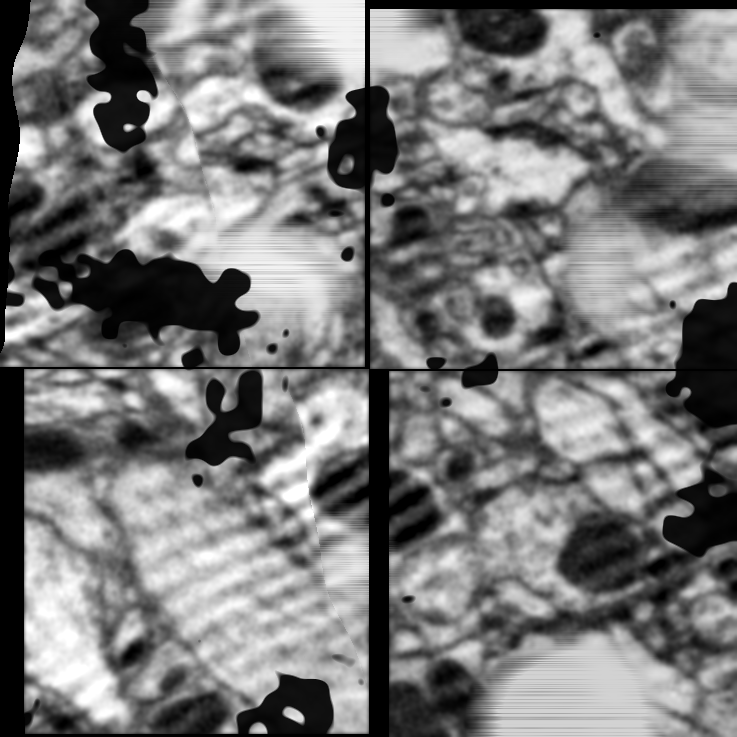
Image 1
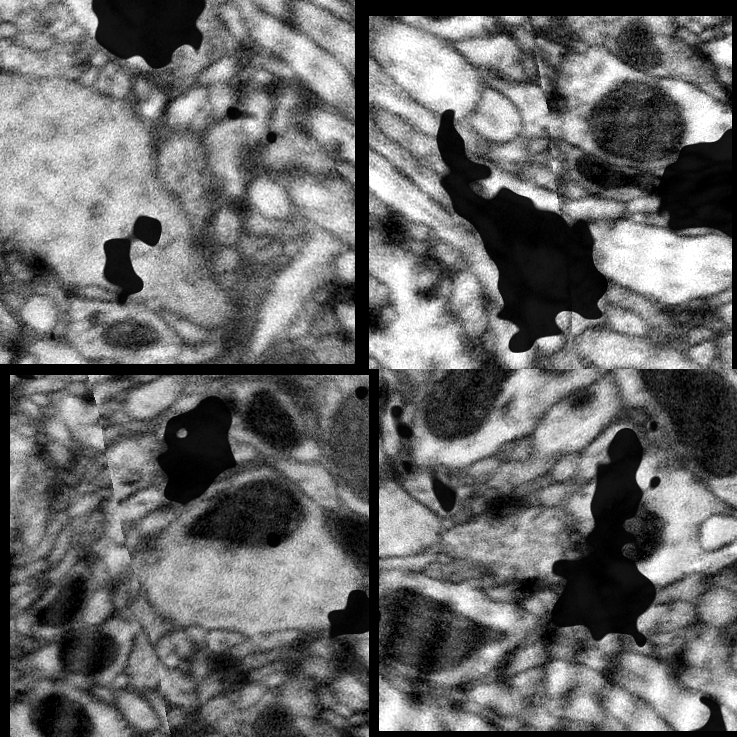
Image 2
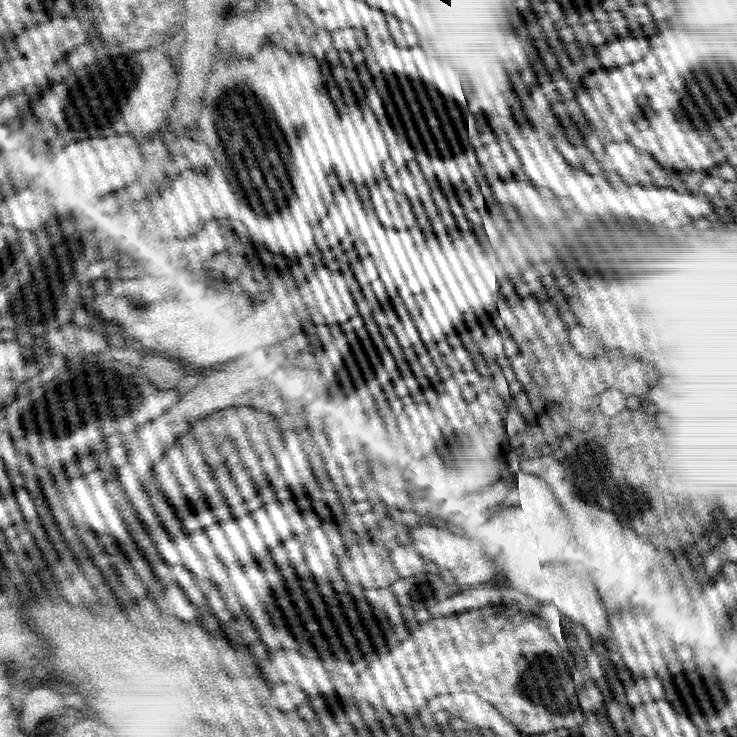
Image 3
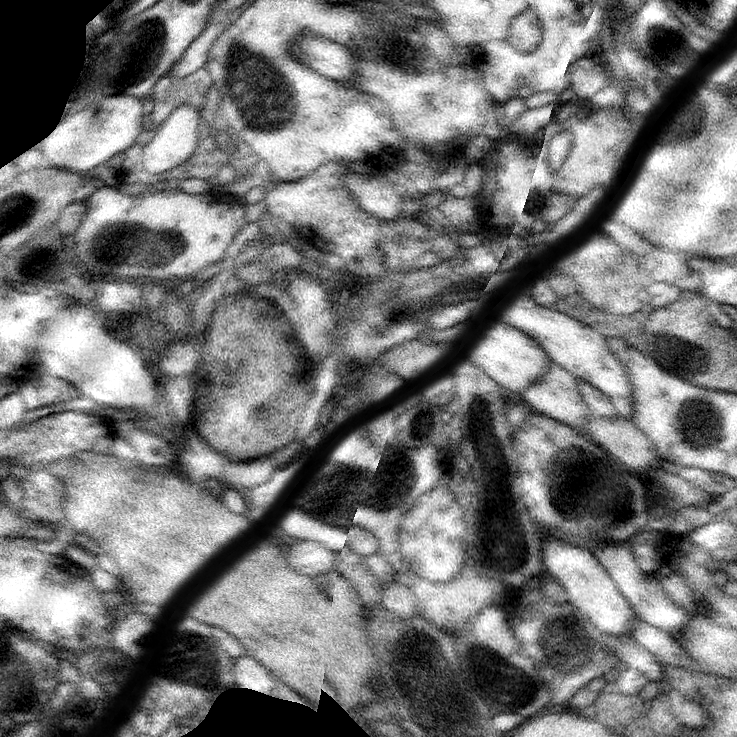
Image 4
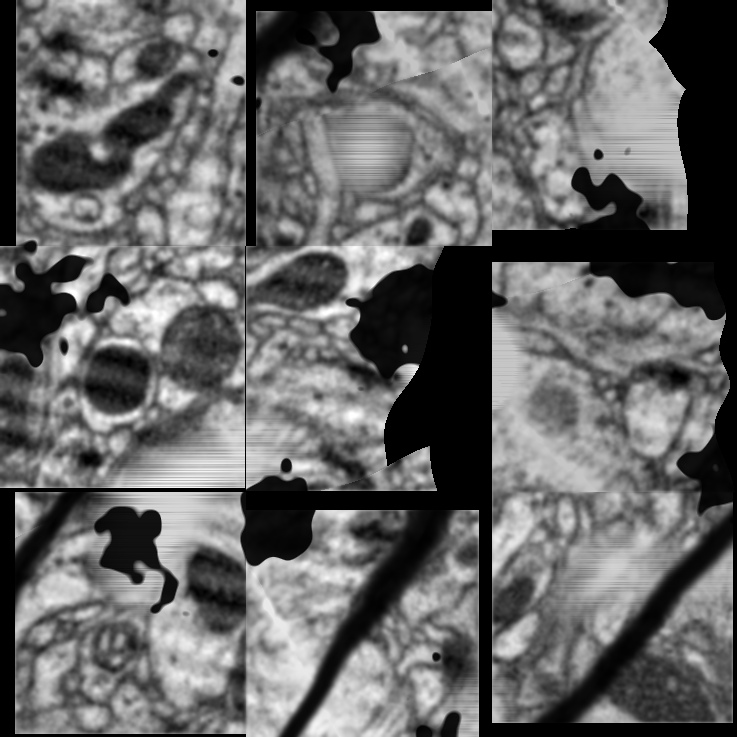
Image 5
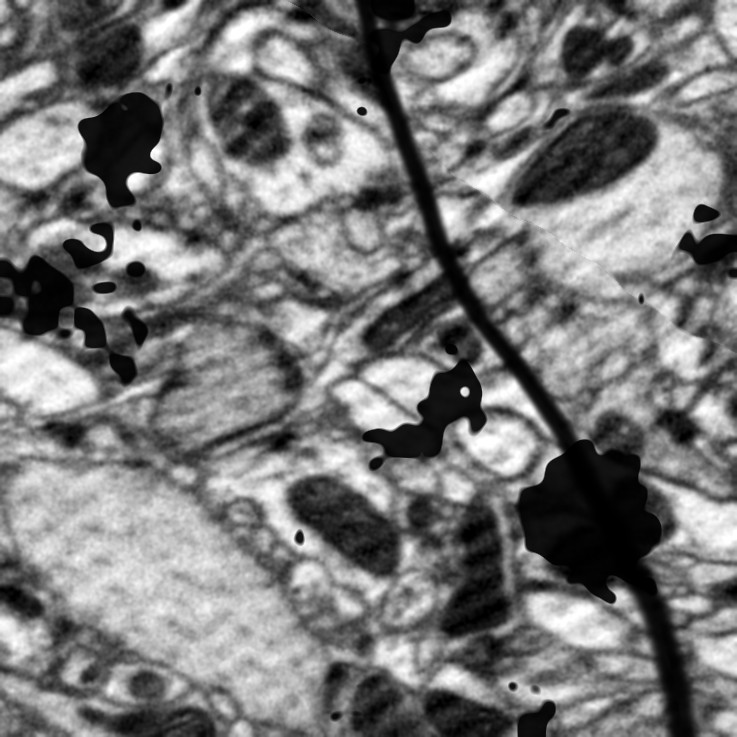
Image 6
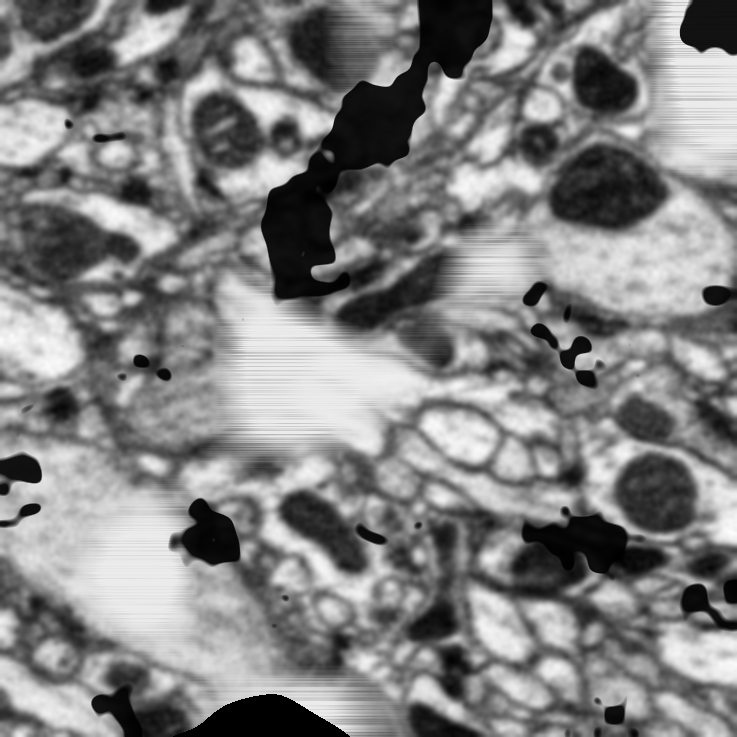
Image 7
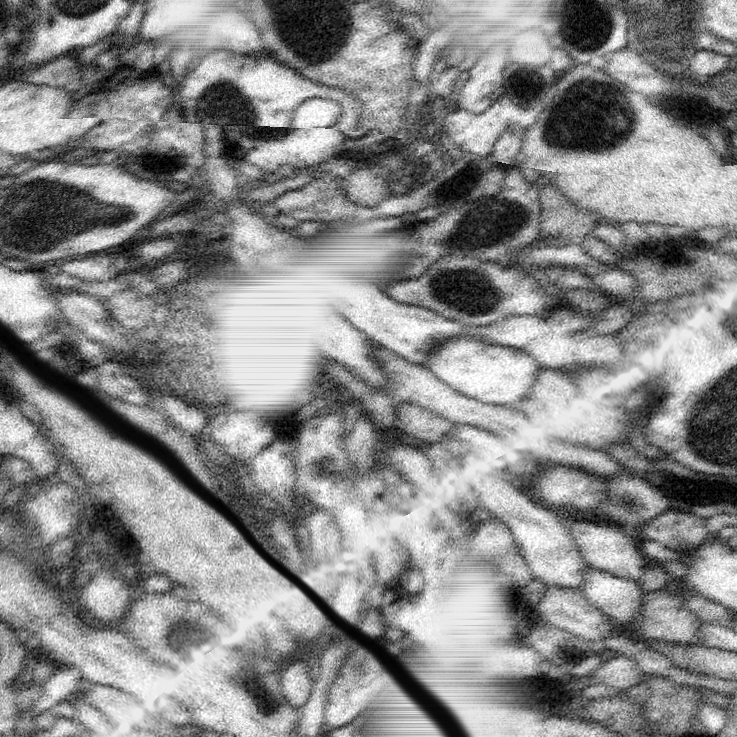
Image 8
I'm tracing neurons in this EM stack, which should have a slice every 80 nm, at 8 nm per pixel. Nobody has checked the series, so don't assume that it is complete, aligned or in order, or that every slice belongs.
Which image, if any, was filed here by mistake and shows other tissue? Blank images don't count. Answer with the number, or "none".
5

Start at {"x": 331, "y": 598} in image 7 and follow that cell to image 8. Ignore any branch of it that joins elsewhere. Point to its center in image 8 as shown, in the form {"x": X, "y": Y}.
{"x": 390, "y": 561}

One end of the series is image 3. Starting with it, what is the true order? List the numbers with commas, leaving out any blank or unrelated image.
3, 1, 4, 6, 7, 8, 2

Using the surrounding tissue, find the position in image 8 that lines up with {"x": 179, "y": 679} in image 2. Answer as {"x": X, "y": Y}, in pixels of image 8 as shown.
{"x": 627, "y": 274}

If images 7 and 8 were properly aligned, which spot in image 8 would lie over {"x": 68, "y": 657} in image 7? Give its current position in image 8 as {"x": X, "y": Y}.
{"x": 112, "y": 597}

